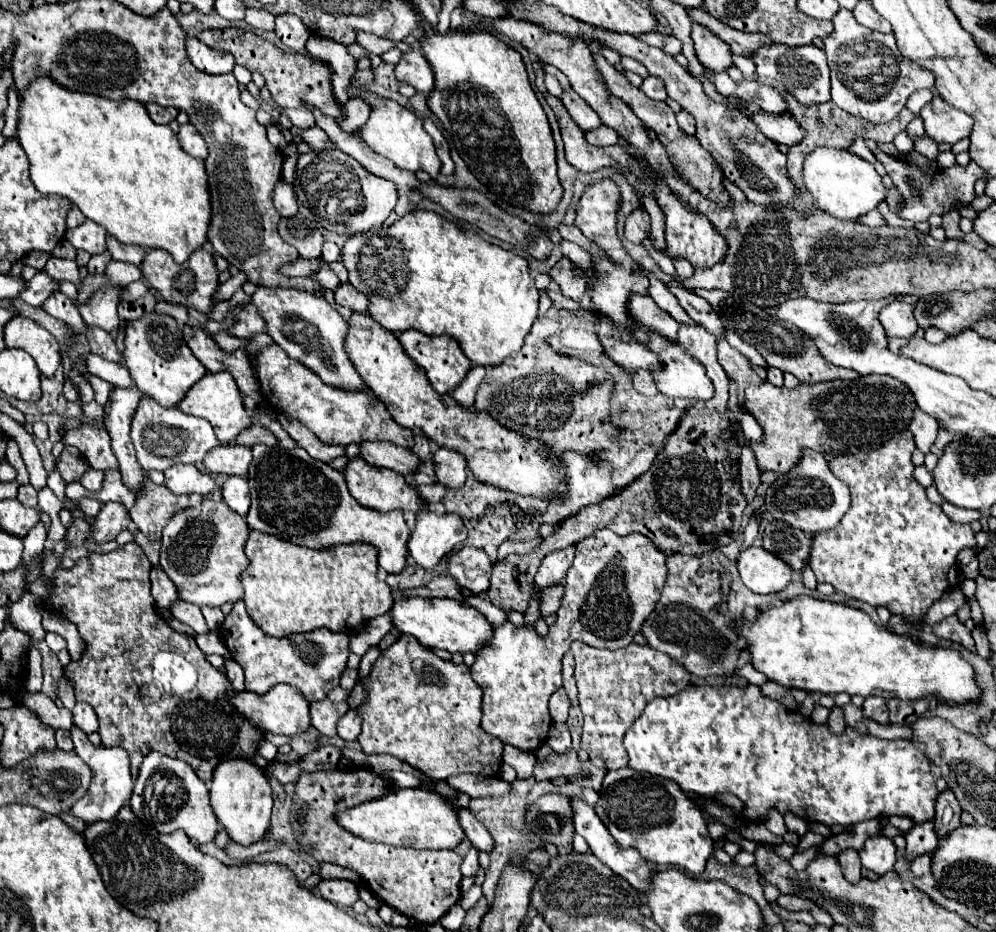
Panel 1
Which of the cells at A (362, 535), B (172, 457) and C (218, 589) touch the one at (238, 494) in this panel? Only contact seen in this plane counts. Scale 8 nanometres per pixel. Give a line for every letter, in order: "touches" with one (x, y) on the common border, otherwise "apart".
A: touches (249, 495)
B: apart
C: touches (230, 508)

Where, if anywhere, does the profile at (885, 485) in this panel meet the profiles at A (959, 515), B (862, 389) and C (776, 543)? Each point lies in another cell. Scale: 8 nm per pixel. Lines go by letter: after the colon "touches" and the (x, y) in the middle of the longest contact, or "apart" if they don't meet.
A: touches (952, 519)
B: touches (876, 448)
C: touches (810, 549)

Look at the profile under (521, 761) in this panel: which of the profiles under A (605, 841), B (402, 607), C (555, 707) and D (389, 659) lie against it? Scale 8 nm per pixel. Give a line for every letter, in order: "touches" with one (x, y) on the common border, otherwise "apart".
A: apart
B: apart
C: apart
D: touches (501, 754)

